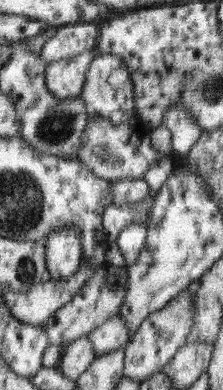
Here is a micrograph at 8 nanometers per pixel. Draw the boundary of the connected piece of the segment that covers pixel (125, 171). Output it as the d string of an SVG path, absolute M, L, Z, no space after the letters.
M93 113L84 130L76 159L85 164L88 170L109 182L119 179L143 178L155 161L165 158L153 148L150 140L149 124L143 122L139 116L124 120L121 124L113 124L108 118Z

